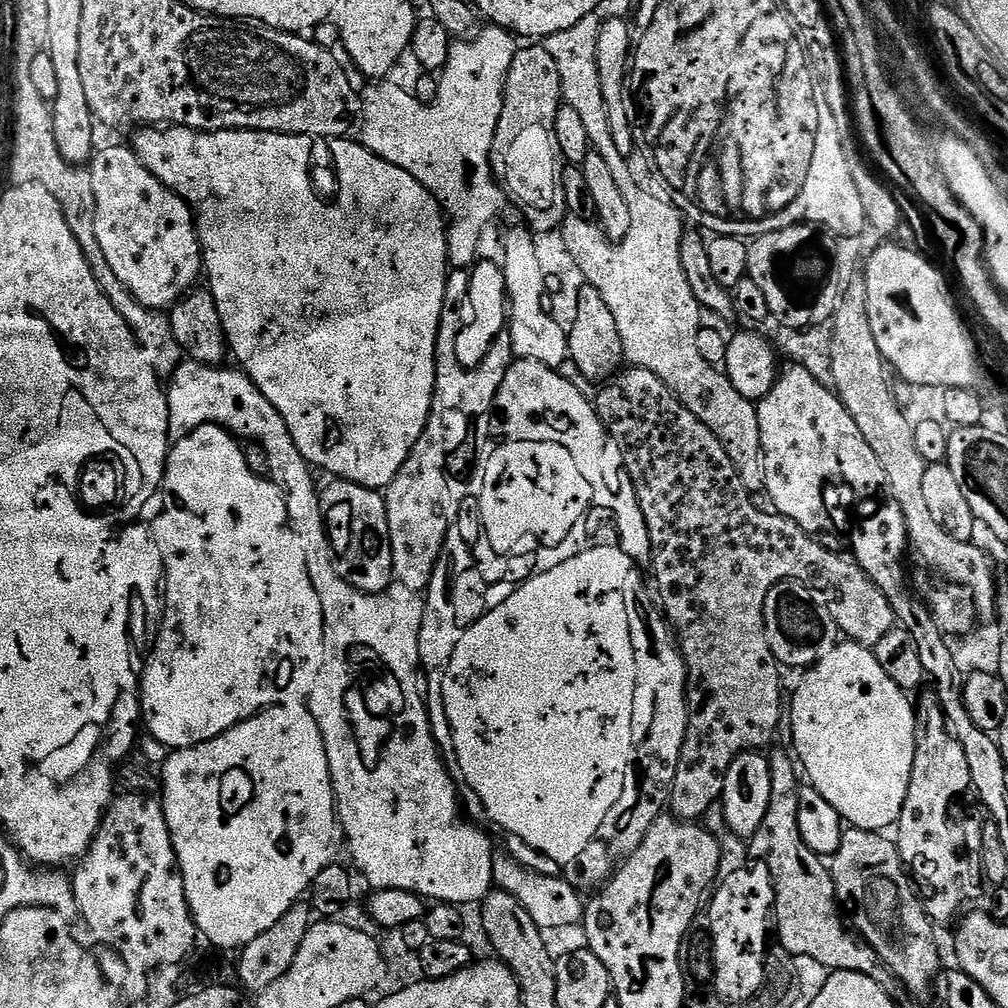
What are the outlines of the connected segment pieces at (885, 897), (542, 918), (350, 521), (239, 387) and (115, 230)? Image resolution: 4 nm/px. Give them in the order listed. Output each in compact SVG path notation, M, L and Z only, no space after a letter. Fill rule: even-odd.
M851 826L843 829L838 850L830 858L836 898L845 909L852 908L855 931L876 951L878 959L898 977L905 989L909 993L924 992L937 983L942 972L936 936L932 933L934 924L924 911L906 865L900 861L900 849L886 837Z
M500 850L492 858L492 882L499 891L510 894L526 906L526 914L534 918L534 922L542 930L548 928L572 928L581 923L584 918L585 901L579 900L577 889L567 884L563 878L548 876L544 872L535 872L525 864L520 863L515 856Z
M333 479L331 483L328 489L320 492L320 510L324 513L324 523L331 543L336 546L344 543L344 580L362 592L386 591L393 583L394 573L385 497L377 489L363 488L348 480Z
M185 359L175 365L172 381L167 381L168 394L168 438L175 442L186 438L194 430L207 424L216 424L227 428L233 436L241 441L253 440L261 444L263 455L267 457L272 450L282 450L284 438L290 436L286 422L266 402L264 395L252 384L252 379L243 371L231 372L228 366L199 364L197 360Z
M131 147L100 150L90 160L98 246L102 246L102 254L106 254L106 262L110 262L122 286L142 306L171 309L177 300L193 291L192 283L202 276L200 237L192 209L142 166Z

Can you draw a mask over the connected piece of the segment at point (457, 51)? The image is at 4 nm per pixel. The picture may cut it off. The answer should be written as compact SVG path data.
M484 27L471 38L457 39L449 47L448 63L438 76L442 93L434 108L420 108L420 104L402 94L395 85L378 86L368 96L360 96L362 145L418 178L443 208L450 224L474 230L492 222L496 226L514 226L520 217L492 170L492 143L518 40L504 28Z

